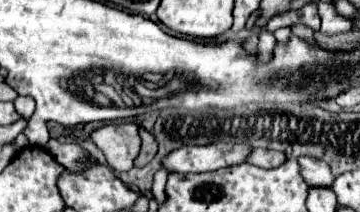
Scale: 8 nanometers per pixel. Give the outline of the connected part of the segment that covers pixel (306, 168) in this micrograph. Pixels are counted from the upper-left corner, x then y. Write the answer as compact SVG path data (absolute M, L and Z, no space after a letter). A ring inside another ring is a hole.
M297 157L301 175L309 187L331 187L333 185L333 175L327 163L315 159L315 157Z

